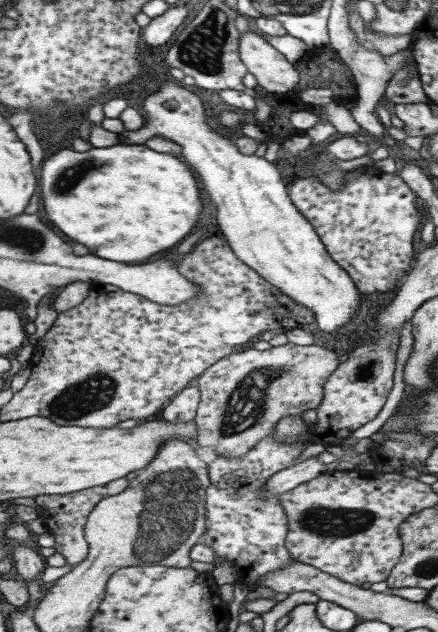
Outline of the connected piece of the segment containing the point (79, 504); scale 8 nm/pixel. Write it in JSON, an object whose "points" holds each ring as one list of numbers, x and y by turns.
{"points":[[124,476,101,486,81,489,64,495,37,495,33,499,38,506,38,515,40,515,39,518,46,528,46,532,55,538,55,552,64,557,65,563,74,566,86,557,87,543,84,539,83,529,90,510,94,509,96,503,103,497,120,493,128,482]]}

